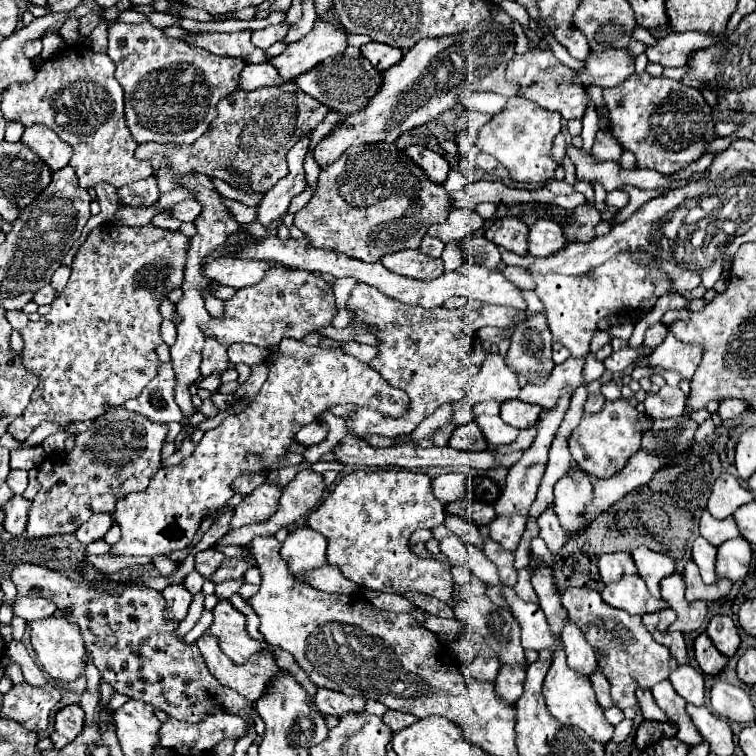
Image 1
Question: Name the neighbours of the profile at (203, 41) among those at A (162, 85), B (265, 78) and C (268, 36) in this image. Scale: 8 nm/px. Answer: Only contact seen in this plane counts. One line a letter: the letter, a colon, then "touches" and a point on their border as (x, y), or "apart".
A: touches (213, 52)
B: touches (257, 63)
C: touches (254, 44)

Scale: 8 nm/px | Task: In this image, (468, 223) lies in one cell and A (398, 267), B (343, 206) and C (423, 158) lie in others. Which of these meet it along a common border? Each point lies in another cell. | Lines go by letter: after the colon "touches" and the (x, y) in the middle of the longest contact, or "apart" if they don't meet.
A: apart
B: touches (439, 223)
C: apart

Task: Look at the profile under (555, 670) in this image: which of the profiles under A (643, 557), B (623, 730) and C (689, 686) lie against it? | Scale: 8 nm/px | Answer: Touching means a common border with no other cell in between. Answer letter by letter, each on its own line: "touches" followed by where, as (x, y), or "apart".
A: apart
B: touches (613, 734)
C: apart

